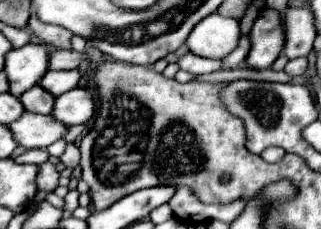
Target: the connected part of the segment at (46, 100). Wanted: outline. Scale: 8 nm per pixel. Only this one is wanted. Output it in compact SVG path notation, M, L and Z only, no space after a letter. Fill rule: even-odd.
M34 85L24 95L20 95L20 101L22 101L24 109L32 111L32 113L52 113L54 99L56 97L52 93L48 93L46 89L42 89L40 85Z

